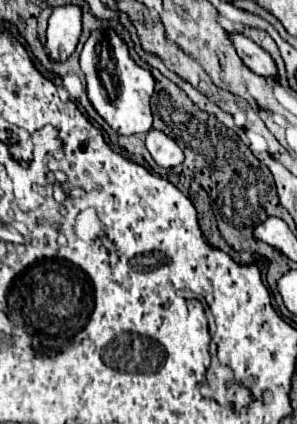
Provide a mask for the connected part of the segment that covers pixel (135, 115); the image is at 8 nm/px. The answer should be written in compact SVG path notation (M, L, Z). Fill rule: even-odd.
M97 29L85 41L81 51L81 69L87 79L87 95L95 111L119 135L147 133L151 129L151 95L155 89L153 75L139 67L127 51L125 41L113 29Z

